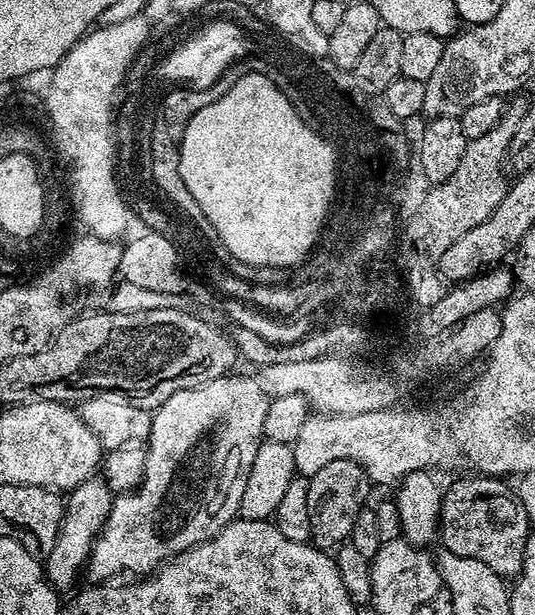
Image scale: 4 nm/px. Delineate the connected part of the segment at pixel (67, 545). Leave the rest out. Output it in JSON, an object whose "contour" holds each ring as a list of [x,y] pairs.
{"contour":[[[94,475],[81,482],[68,494],[65,504],[65,518],[61,521],[61,530],[55,539],[55,547],[44,554],[43,568],[49,584],[58,591],[72,590],[77,576],[83,573],[89,560],[89,552],[93,549],[93,541],[100,533],[103,523],[113,506],[114,492],[100,476]]]}

